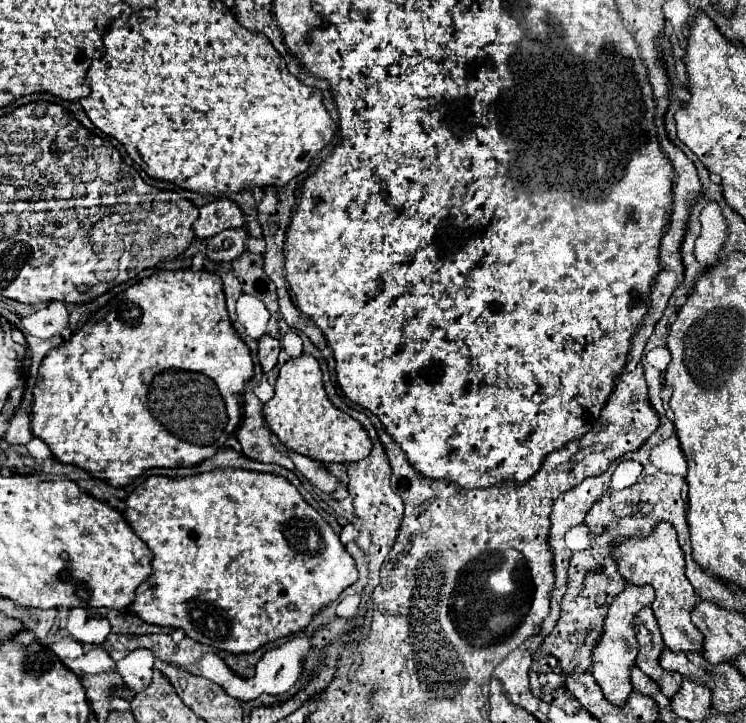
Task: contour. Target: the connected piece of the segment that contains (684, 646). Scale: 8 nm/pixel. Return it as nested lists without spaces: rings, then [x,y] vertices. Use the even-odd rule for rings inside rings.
[[[660,520],[648,536],[616,540],[616,544],[610,546],[610,554],[616,560],[616,566],[626,582],[650,584],[654,588],[656,598],[652,602],[652,610],[658,620],[658,628],[662,632],[666,648],[672,652],[700,652],[704,636],[700,636],[700,630],[692,624],[688,616],[692,604],[696,604],[696,594],[688,578],[684,576],[684,554],[678,546],[674,526],[670,522]]]

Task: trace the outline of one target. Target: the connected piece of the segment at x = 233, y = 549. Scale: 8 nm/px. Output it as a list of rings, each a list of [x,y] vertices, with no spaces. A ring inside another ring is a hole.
[[[218,468],[212,472],[204,474],[194,474],[194,476],[184,476],[184,478],[168,478],[168,476],[148,476],[142,484],[138,484],[132,494],[124,500],[124,510],[122,510],[126,522],[130,528],[146,542],[146,546],[152,550],[152,574],[148,580],[144,580],[136,588],[134,602],[130,604],[130,610],[146,620],[148,624],[158,624],[158,626],[168,626],[168,628],[182,628],[186,636],[214,646],[216,650],[226,650],[232,654],[242,654],[242,652],[254,652],[260,646],[274,642],[282,636],[290,636],[294,632],[300,632],[308,626],[312,616],[328,606],[332,600],[338,598],[338,594],[354,584],[358,580],[358,570],[354,564],[354,558],[344,550],[342,542],[330,528],[330,524],[302,498],[302,494],[282,476],[276,474],[264,474],[264,472],[248,472],[248,470],[238,470],[238,468]]]

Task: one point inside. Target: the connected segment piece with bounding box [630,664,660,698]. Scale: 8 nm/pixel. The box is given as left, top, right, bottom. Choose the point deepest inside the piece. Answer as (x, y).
(641, 682)

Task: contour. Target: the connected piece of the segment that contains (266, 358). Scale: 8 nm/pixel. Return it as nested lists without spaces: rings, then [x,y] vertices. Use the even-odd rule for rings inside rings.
[[[268,334],[258,338],[258,360],[260,360],[264,372],[270,372],[276,366],[278,354],[280,354],[280,342],[276,338],[272,338]]]

